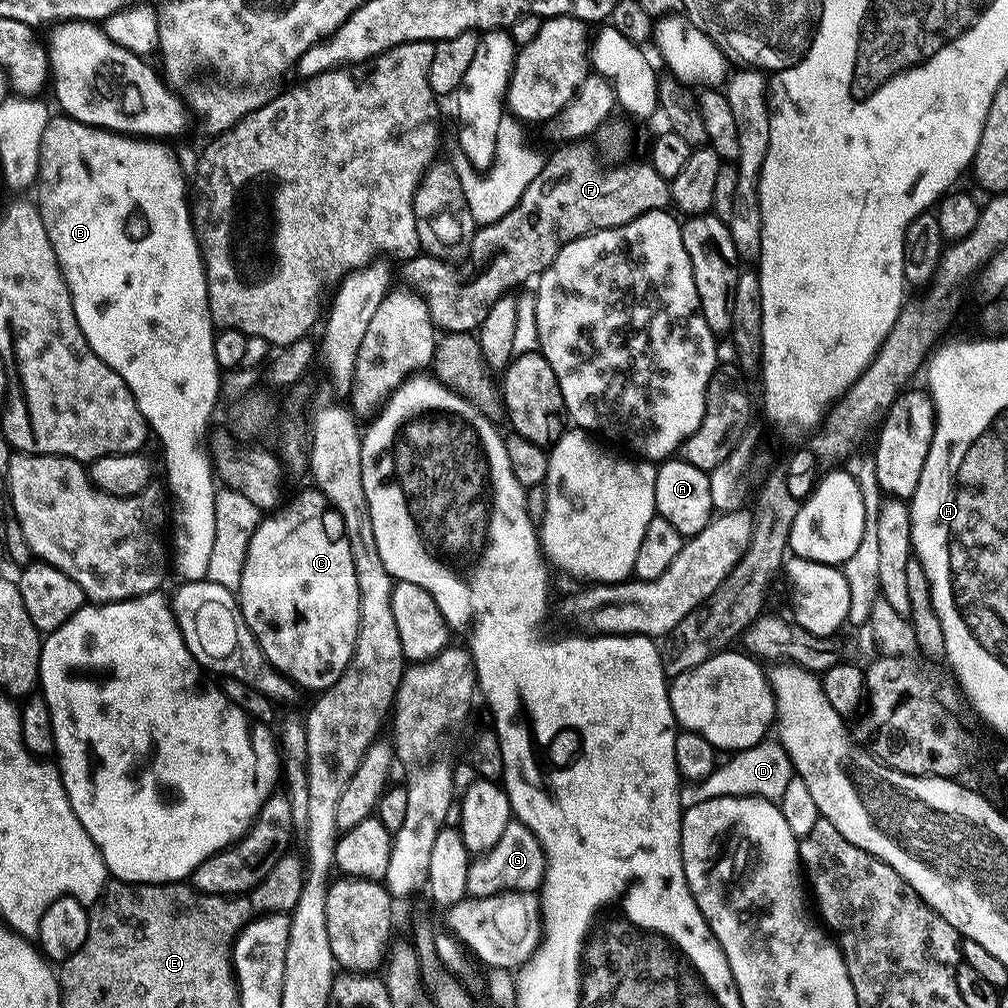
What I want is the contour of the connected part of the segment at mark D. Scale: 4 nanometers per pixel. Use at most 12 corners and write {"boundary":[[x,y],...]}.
{"boundary":[[779,741],[733,753],[680,787],[683,809],[710,798],[779,802],[794,778]]}

